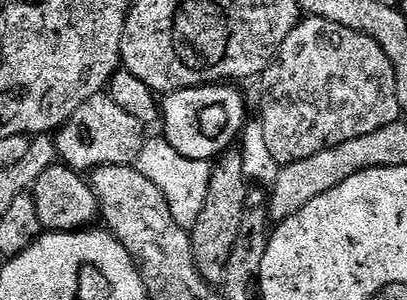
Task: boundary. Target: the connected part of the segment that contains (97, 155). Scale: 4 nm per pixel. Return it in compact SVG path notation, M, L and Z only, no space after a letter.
M110 95L93 96L57 129L58 160L79 174L89 174L95 168L109 164L133 165L147 139L148 132L144 125L121 106L116 106Z

